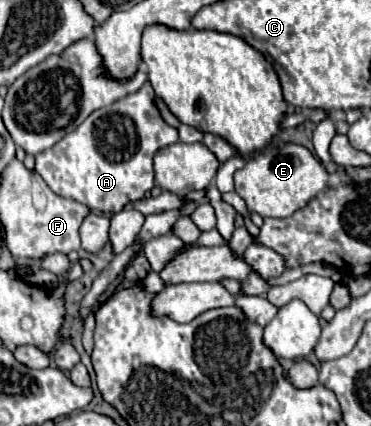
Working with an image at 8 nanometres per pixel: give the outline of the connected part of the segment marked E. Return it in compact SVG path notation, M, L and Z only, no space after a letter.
M285 144L283 148L271 148L247 160L235 174L235 190L247 202L251 212L273 218L291 216L295 210L305 208L319 192L329 186L329 172L325 166L301 144Z

